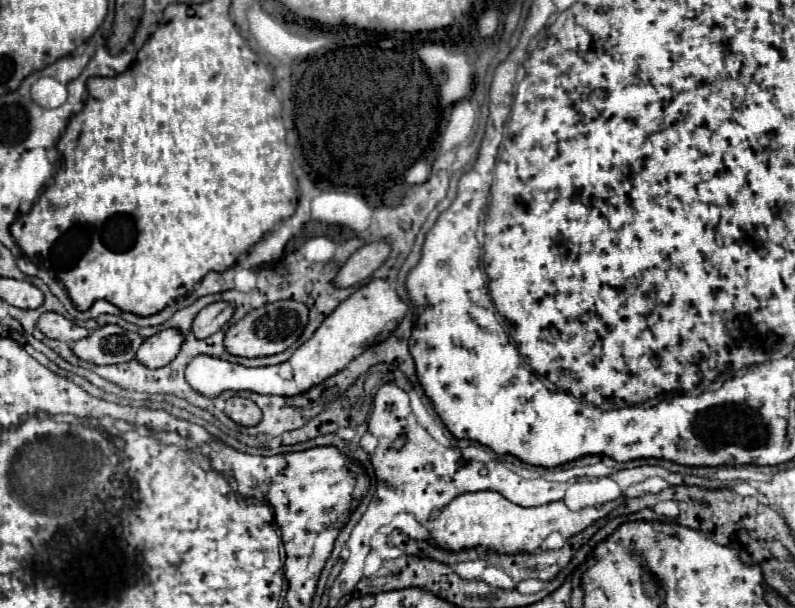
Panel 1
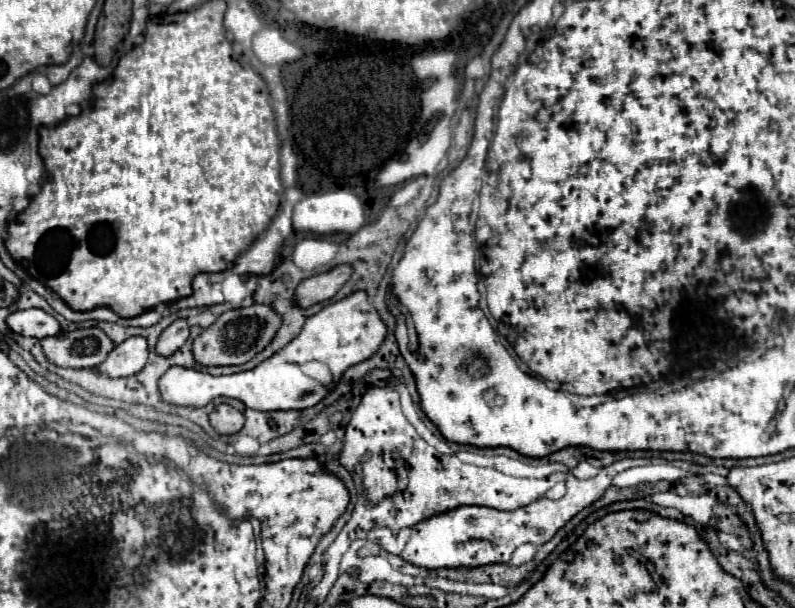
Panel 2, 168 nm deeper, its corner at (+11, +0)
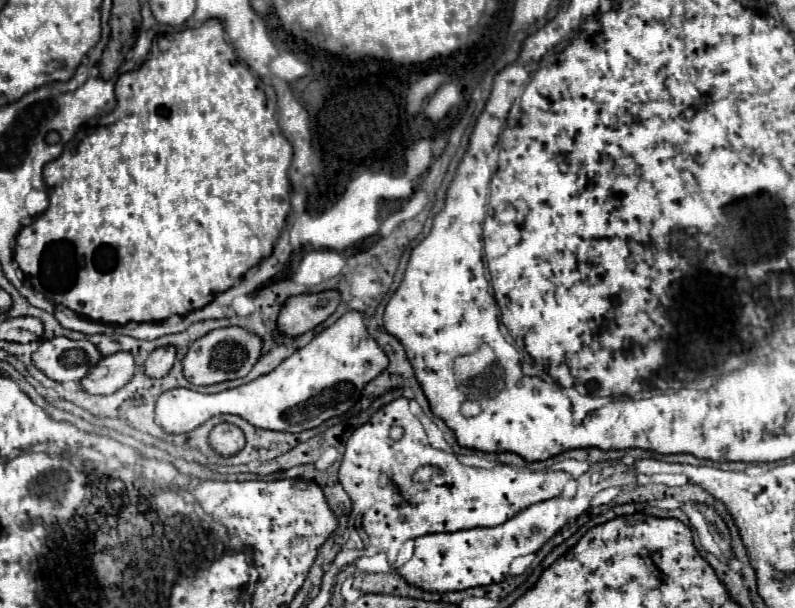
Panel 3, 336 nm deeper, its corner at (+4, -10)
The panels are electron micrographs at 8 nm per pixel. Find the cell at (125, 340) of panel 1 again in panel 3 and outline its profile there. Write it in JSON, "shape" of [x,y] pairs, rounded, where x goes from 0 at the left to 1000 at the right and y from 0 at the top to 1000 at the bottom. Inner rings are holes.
{"shape":[[[63,556],[63,559],[50,559],[48,572],[43,576],[43,602],[55,612],[60,622],[70,628],[83,628],[83,625],[101,625],[111,615],[116,602],[123,599],[126,592],[123,572],[111,563],[111,559],[88,559],[88,556]]]}

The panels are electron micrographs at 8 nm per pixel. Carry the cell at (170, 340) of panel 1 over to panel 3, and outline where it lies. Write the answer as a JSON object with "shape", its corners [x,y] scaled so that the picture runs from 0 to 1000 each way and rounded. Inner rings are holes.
{"shape":[[[161,579],[131,586],[113,612],[101,625],[103,641],[113,648],[141,648],[153,638],[171,612],[169,589]]]}

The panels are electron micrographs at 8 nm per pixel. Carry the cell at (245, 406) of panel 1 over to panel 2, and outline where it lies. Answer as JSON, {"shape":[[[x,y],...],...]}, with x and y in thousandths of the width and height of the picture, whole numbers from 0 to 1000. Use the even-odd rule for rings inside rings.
{"shape":[[[275,664],[263,681],[263,694],[275,714],[296,714],[296,711],[301,711],[306,704],[308,684],[306,684],[306,678],[296,674],[288,664]]]}

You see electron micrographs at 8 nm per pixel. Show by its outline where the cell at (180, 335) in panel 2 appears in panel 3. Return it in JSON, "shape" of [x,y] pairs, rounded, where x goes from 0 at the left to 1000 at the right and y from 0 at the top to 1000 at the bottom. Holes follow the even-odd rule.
{"shape":[[[209,569],[209,572],[199,572],[194,576],[184,595],[181,595],[181,615],[189,622],[204,622],[211,615],[211,609],[219,599],[219,569]]]}

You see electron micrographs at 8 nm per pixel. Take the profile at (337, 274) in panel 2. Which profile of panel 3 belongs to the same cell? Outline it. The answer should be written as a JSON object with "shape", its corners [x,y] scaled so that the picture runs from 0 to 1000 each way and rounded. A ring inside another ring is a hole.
{"shape":[[[403,480],[403,484],[377,484],[360,493],[355,513],[350,516],[350,546],[357,553],[377,553],[400,533],[405,533],[425,503],[425,480]]]}

